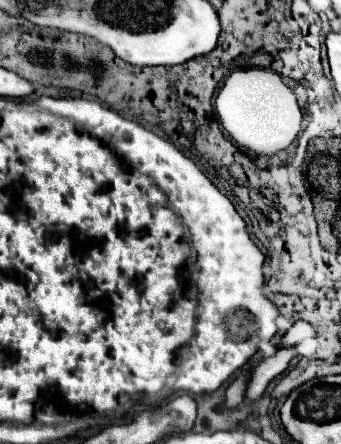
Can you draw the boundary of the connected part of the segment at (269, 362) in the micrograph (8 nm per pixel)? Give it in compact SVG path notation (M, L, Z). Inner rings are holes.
M287 346L287 348L277 348L277 352L273 356L263 358L249 376L249 384L245 390L245 398L249 402L257 402L263 398L269 382L283 374L289 368L289 362L297 356L297 346Z

